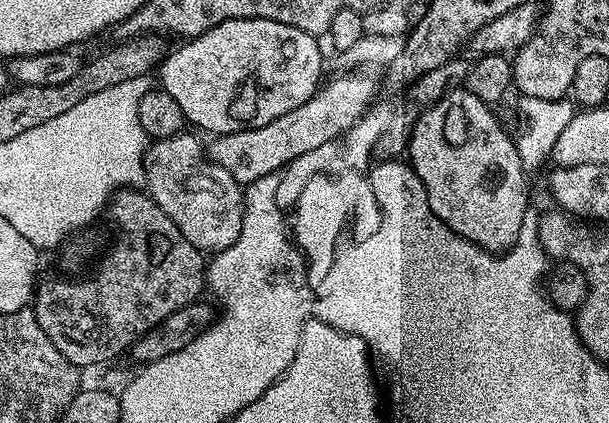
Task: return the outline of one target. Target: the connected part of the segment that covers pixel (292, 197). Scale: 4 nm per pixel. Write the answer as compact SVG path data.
M378 100L372 104L361 119L357 119L357 123L353 123L353 127L349 127L349 131L342 137L317 147L317 151L308 151L305 155L297 155L297 159L290 161L281 171L279 177L277 203L280 209L294 210L297 199L301 199L301 191L305 191L309 179L313 179L317 175L341 175L342 173L357 173L366 170L372 164L378 140L384 131L388 130L396 110L397 105L394 105L393 102Z

